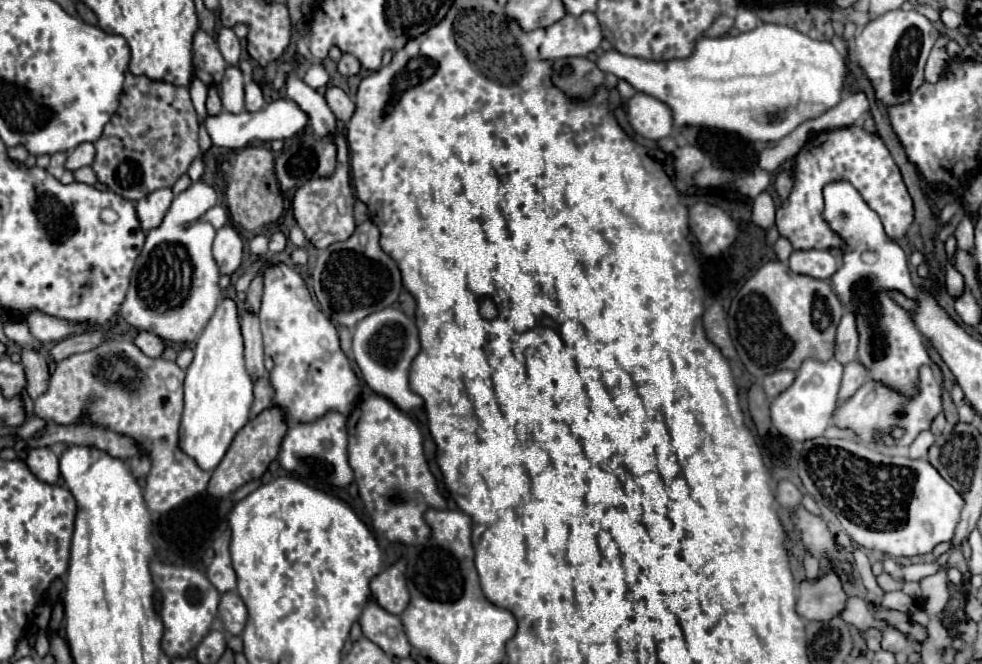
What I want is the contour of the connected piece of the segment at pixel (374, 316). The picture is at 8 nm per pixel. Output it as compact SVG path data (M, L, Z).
M396 307L380 309L378 313L370 313L370 317L362 319L354 329L354 343L352 353L356 359L356 365L362 371L364 383L378 395L390 399L396 407L402 411L410 411L414 407L422 405L422 397L414 393L408 385L408 367L418 353L418 329L414 319L406 317Z

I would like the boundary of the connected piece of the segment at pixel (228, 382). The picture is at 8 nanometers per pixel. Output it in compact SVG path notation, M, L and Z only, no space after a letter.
M224 299L198 337L194 361L186 369L184 413L178 431L178 447L192 457L202 471L214 471L226 455L234 435L248 423L250 407L252 379L244 367L240 317L236 303L232 299Z

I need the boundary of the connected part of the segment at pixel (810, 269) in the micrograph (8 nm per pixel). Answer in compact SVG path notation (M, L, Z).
M796 249L792 251L788 265L794 273L802 273L802 275L810 275L816 279L830 279L830 275L838 269L838 259L832 251L824 251L824 249Z

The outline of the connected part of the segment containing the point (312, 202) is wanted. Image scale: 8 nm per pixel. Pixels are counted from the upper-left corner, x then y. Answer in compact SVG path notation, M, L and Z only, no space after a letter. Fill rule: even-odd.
M344 135L336 137L336 145L338 145L338 165L336 165L334 175L318 177L318 179L310 179L310 181L302 183L296 189L294 199L292 199L296 223L300 223L300 229L304 231L306 239L318 249L328 247L332 241L346 241L354 231L354 197L352 197L350 175L348 175L350 165L348 165L348 145L346 145ZM338 197L340 197L340 201L346 203L344 209L336 207Z

